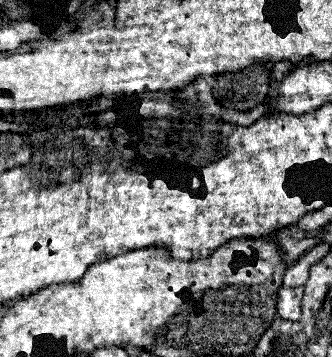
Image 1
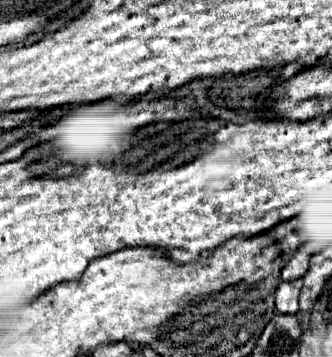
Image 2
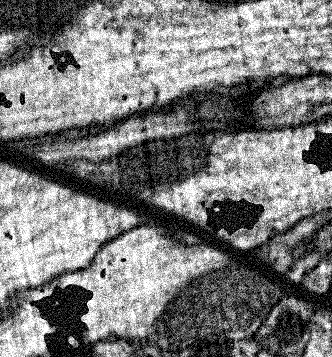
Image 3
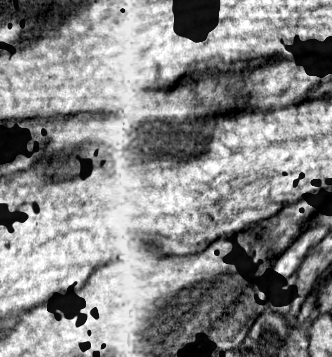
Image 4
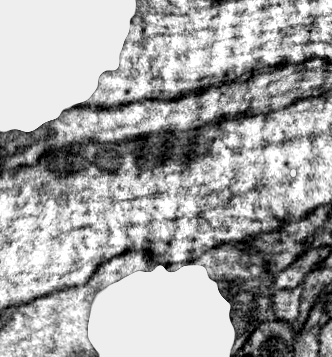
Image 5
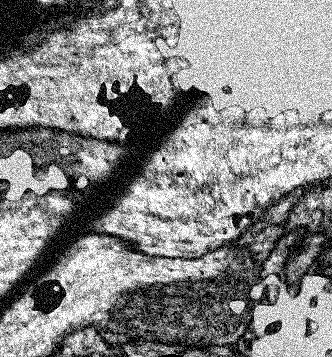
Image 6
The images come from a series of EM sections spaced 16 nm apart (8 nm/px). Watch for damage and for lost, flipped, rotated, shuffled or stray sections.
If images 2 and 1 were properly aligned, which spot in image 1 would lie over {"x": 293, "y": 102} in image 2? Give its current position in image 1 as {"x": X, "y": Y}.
{"x": 285, "y": 98}

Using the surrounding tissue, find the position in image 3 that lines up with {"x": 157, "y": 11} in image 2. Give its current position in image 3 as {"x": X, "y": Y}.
{"x": 147, "y": 26}

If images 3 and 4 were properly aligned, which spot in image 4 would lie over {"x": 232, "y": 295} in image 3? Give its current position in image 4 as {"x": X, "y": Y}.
{"x": 220, "y": 306}

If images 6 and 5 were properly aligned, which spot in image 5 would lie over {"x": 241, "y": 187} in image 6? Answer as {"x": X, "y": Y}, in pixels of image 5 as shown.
{"x": 254, "y": 196}

